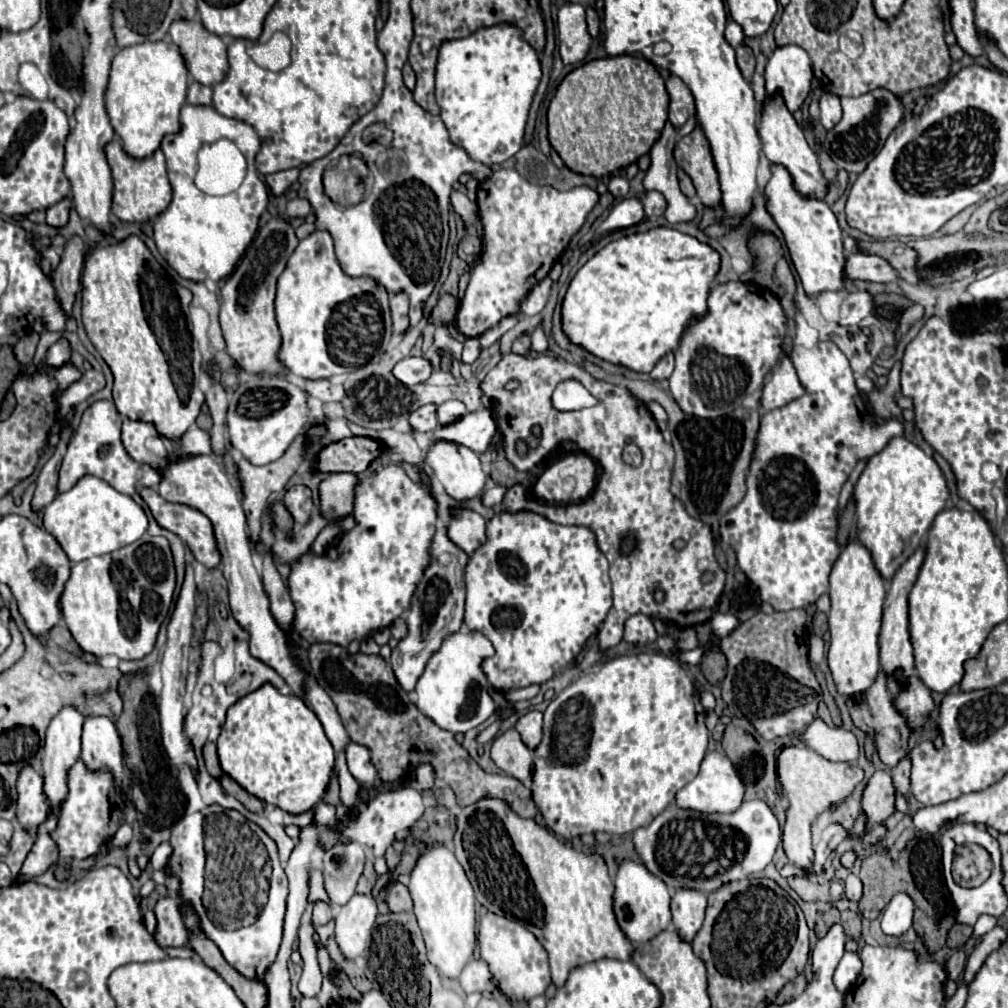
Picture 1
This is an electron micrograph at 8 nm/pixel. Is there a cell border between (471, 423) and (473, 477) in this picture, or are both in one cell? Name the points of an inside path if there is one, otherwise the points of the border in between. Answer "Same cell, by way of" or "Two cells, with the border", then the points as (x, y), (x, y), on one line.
Two cells, with the border (431, 441), (457, 442), (458, 444), (467, 446), (470, 450), (473, 450), (474, 452), (476, 452), (476, 454), (479, 454), (481, 457)

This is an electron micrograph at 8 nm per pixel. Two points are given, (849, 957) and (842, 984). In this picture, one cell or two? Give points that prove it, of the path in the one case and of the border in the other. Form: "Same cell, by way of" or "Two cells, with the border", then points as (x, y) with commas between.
Same cell, by way of (842, 971)

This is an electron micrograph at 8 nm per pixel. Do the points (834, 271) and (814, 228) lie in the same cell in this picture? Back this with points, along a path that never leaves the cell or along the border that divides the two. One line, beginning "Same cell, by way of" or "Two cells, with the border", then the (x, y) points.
Same cell, by way of (828, 251)

